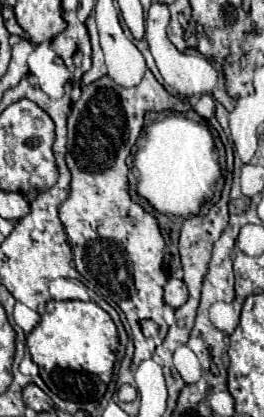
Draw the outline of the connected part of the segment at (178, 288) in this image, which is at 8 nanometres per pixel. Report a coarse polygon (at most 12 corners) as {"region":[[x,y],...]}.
{"region":[[169,278],[165,284],[165,302],[179,308],[187,302],[183,280]]}

